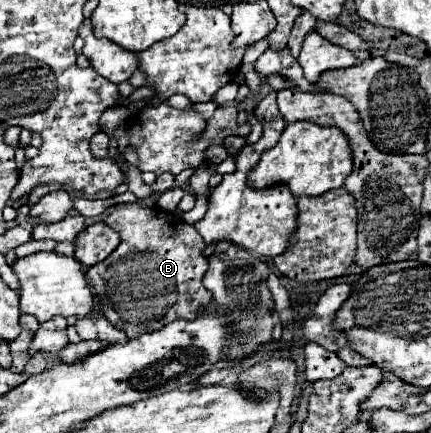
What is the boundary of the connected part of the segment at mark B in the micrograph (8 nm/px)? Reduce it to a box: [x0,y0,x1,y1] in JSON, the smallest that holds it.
[87,203,211,339]

